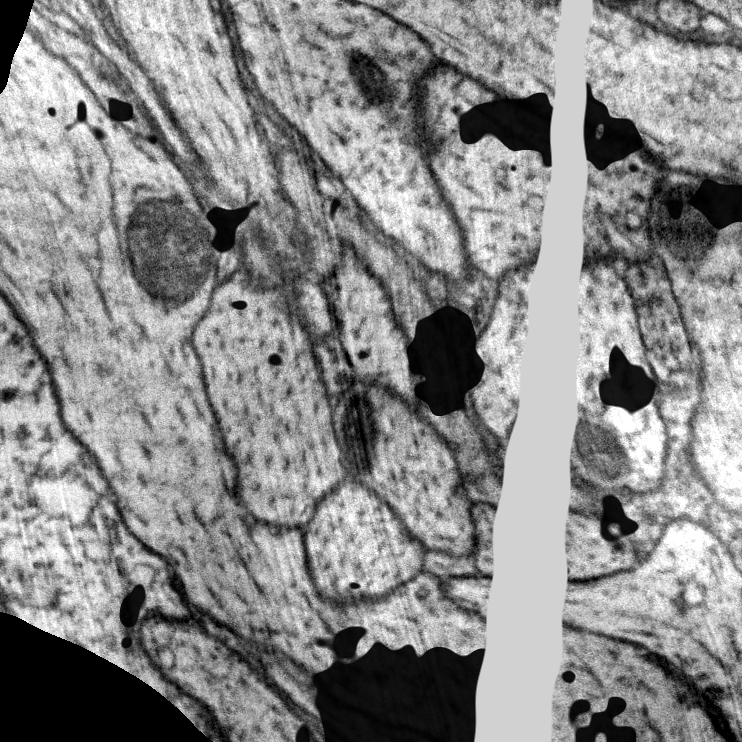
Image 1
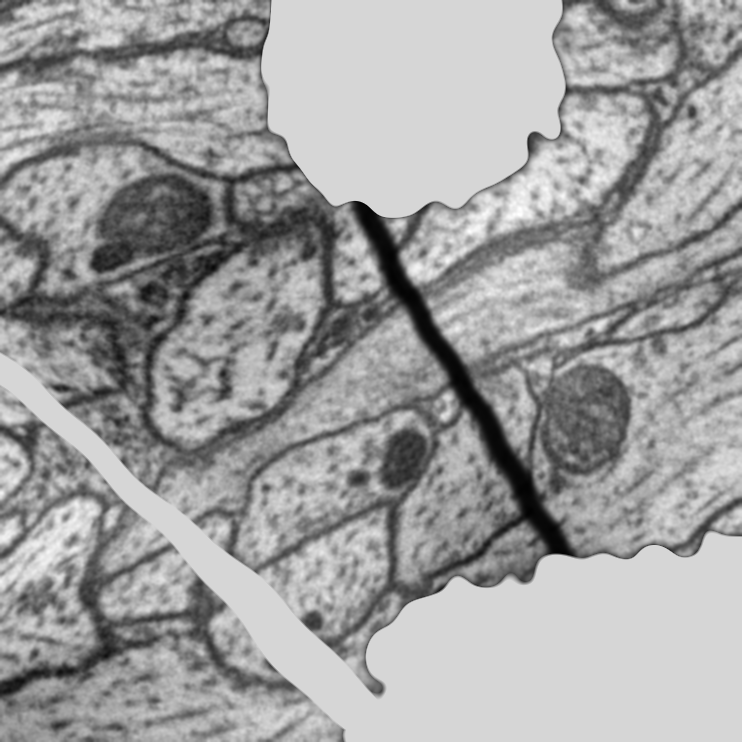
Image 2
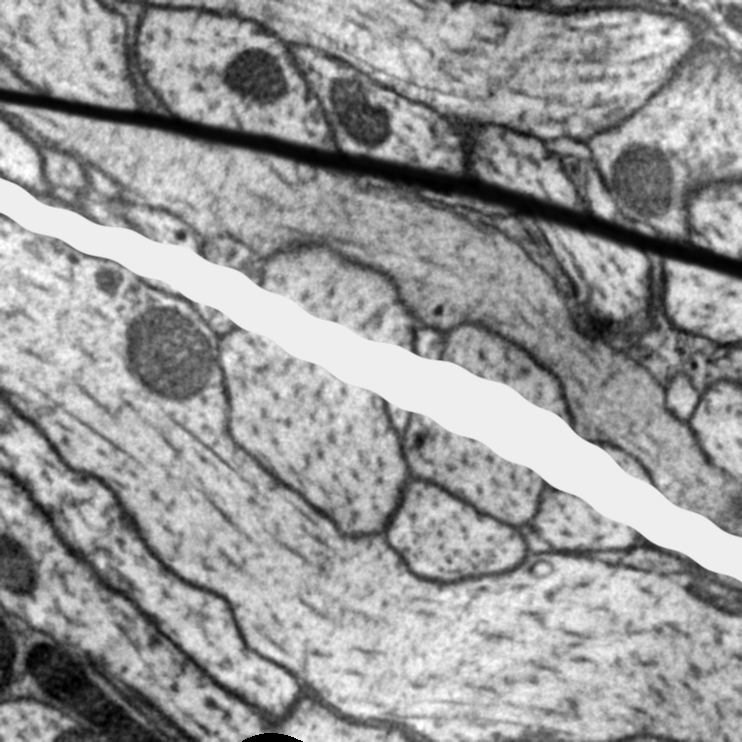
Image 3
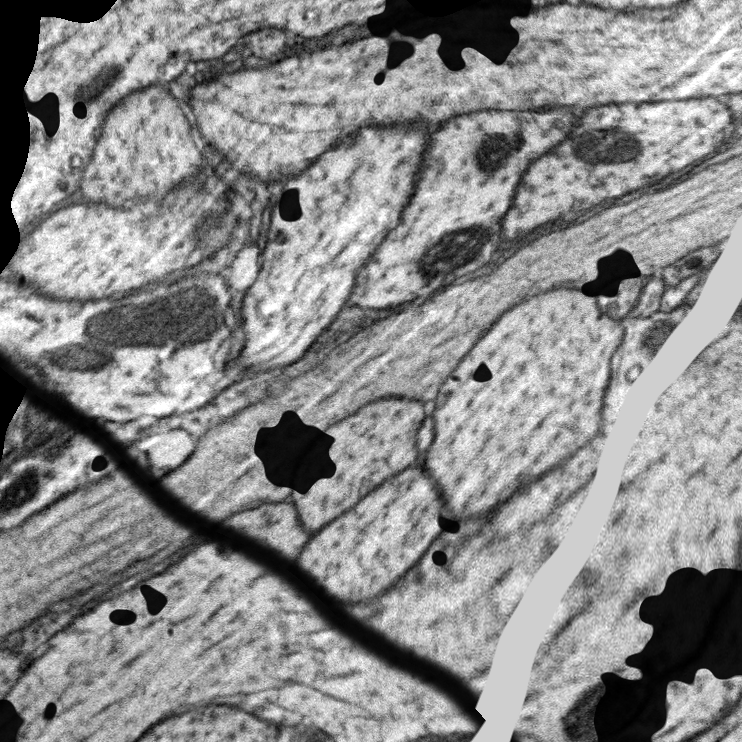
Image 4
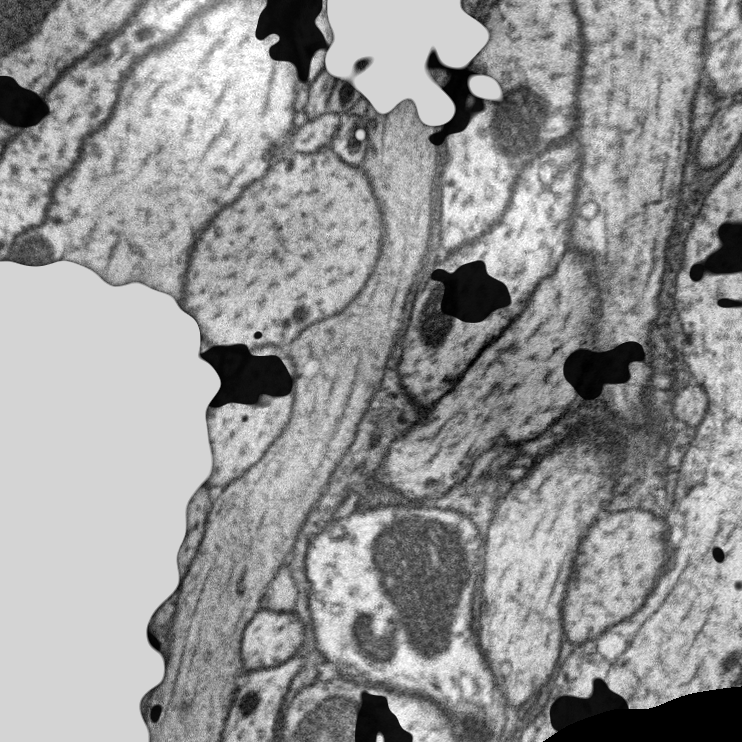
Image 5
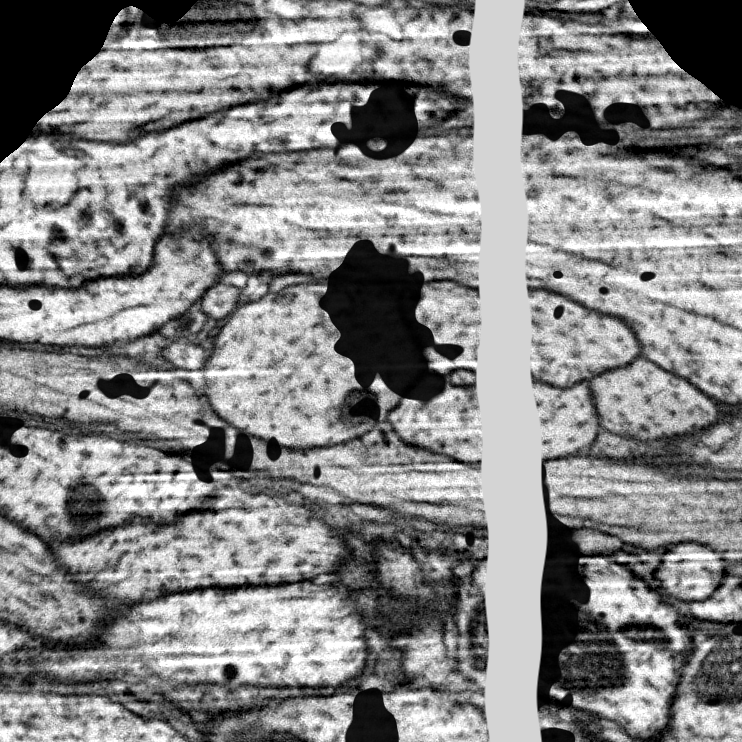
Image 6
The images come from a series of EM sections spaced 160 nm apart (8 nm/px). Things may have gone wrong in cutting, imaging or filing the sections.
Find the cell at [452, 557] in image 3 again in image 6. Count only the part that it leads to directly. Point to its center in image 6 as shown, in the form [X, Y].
[555, 339]

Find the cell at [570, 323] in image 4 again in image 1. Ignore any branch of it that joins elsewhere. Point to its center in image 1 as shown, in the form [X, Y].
[261, 375]

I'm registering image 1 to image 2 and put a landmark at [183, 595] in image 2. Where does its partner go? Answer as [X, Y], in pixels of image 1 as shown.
[462, 539]

